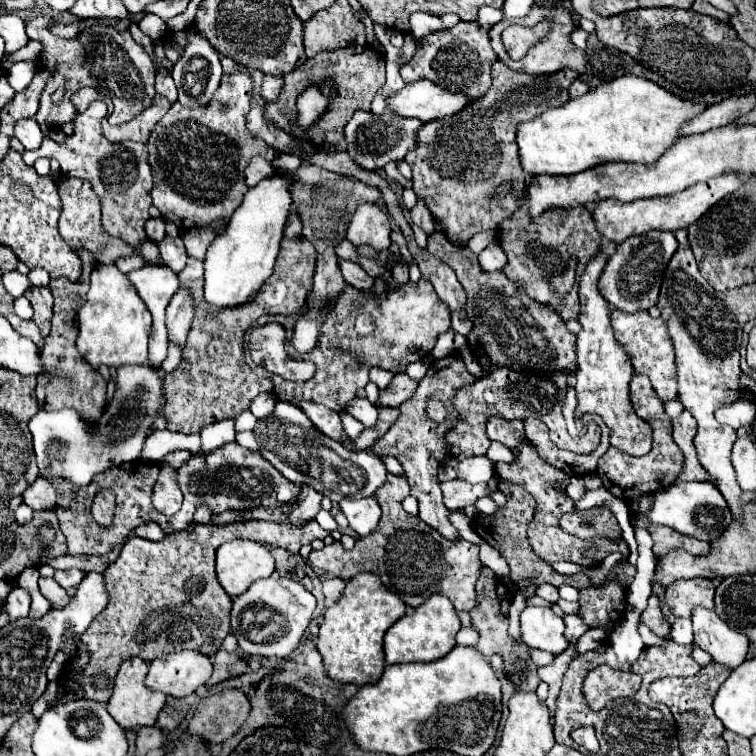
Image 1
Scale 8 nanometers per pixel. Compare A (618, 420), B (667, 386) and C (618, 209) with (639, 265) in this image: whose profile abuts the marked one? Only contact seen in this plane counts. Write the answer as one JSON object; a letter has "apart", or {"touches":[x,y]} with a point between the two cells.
{"A":{"touches":[597,284]},"B":{"touches":[629,311]},"C":{"touches":[645,233]}}

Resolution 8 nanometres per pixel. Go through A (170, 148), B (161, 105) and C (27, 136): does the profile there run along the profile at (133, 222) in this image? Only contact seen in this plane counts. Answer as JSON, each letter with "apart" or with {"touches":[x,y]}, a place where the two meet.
{"A":{"touches":[151,173]},"B":{"touches":[116,141]},"C":{"touches":[36,148]}}

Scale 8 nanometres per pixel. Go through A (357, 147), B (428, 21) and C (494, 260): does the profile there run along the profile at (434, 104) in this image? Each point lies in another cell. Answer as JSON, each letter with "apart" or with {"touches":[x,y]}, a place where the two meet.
{"A":{"touches":[404,116]},"B":"apart","C":"apart"}

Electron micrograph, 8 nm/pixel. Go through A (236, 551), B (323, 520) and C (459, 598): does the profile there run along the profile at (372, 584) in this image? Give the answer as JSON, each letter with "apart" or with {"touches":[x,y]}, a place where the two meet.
{"A":"apart","B":"apart","C":{"touches":[383,584]}}

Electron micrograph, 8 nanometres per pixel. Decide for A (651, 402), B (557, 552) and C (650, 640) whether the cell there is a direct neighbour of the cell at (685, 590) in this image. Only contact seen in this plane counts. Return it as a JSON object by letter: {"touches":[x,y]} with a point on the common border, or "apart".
{"A":"apart","B":"apart","C":"apart"}

